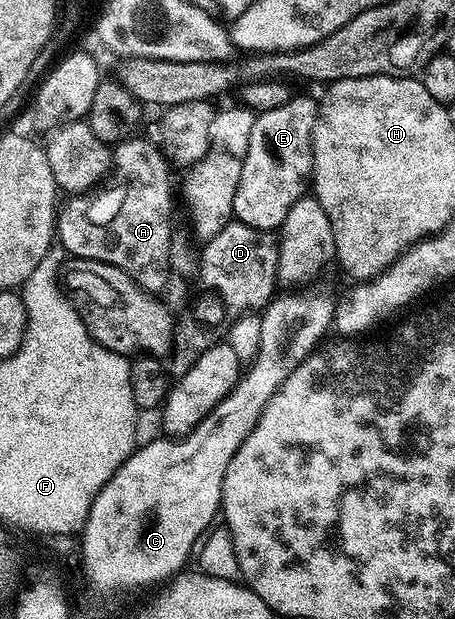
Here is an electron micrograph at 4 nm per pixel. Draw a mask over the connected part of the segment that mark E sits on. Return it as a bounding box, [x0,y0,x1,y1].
[233,96,318,232]

